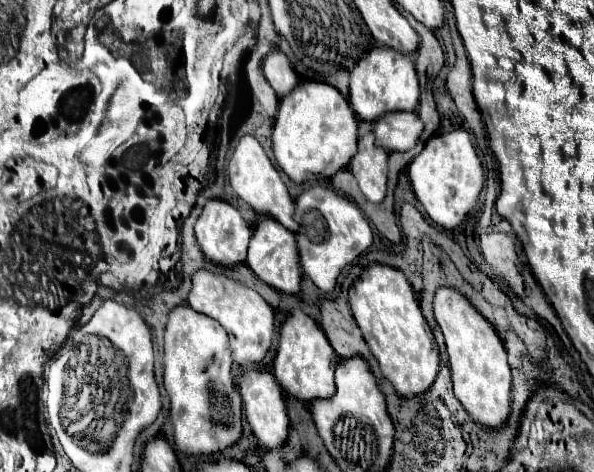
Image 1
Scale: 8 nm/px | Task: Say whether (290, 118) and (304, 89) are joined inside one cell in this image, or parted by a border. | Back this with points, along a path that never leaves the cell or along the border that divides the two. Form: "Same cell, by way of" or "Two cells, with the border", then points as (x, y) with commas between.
Same cell, by way of (293, 117)

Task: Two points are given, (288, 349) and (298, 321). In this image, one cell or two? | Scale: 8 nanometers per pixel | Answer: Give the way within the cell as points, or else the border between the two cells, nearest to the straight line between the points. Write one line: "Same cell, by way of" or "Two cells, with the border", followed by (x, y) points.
Same cell, by way of (287, 347)

